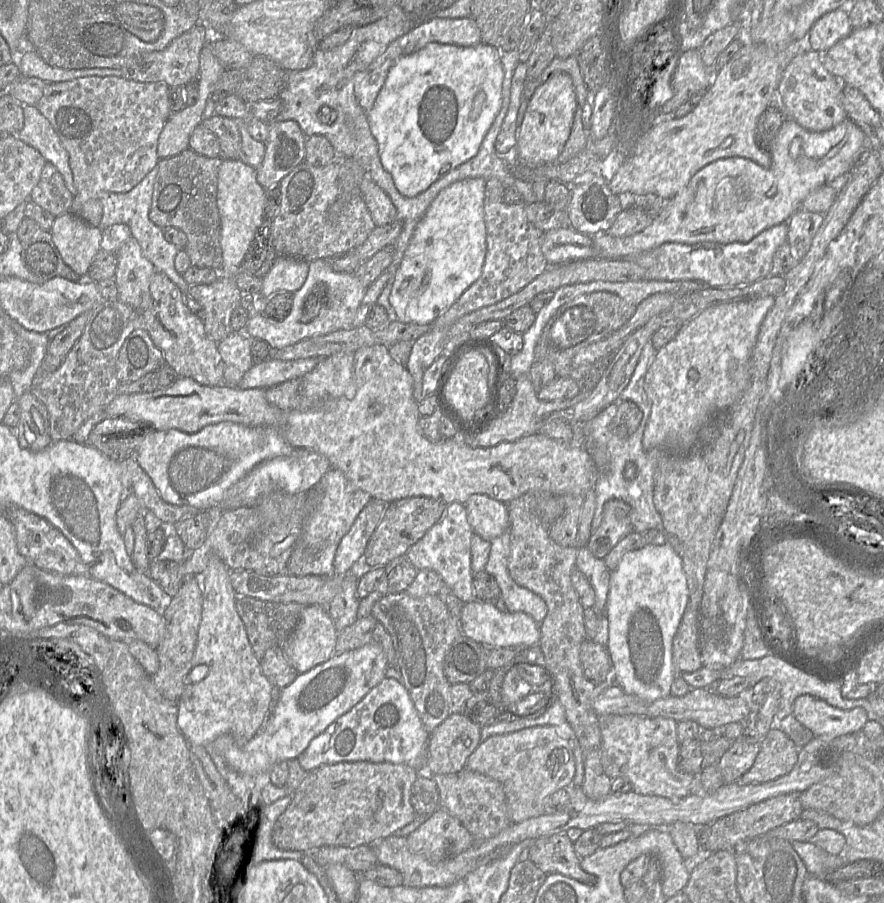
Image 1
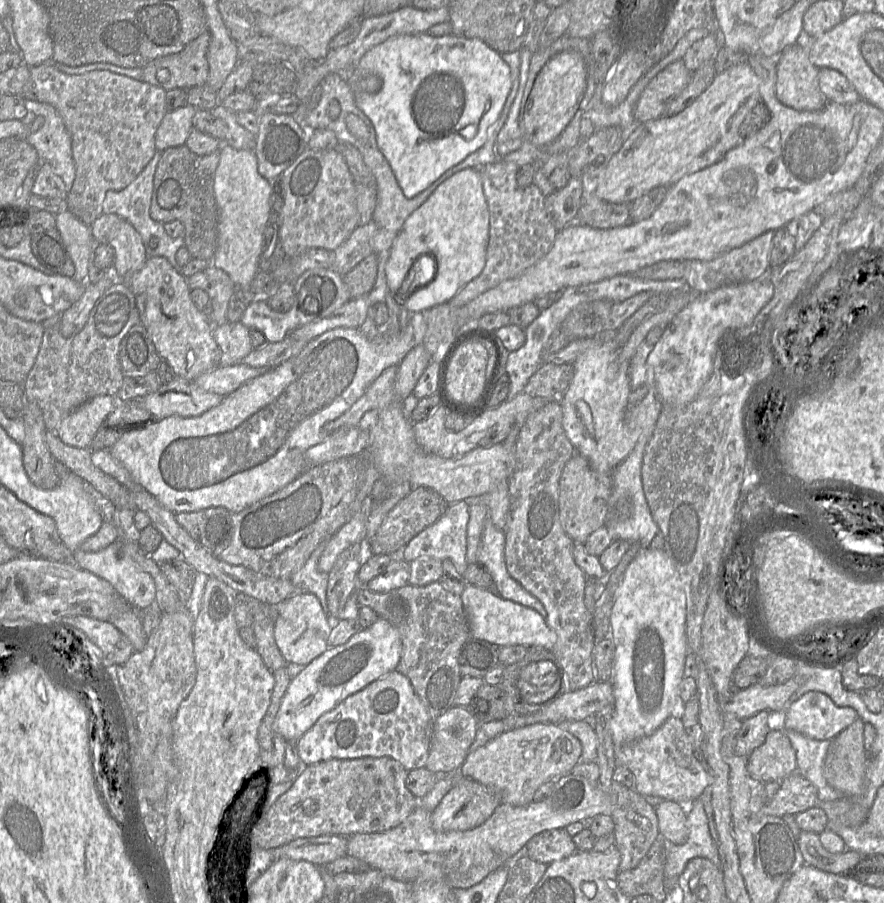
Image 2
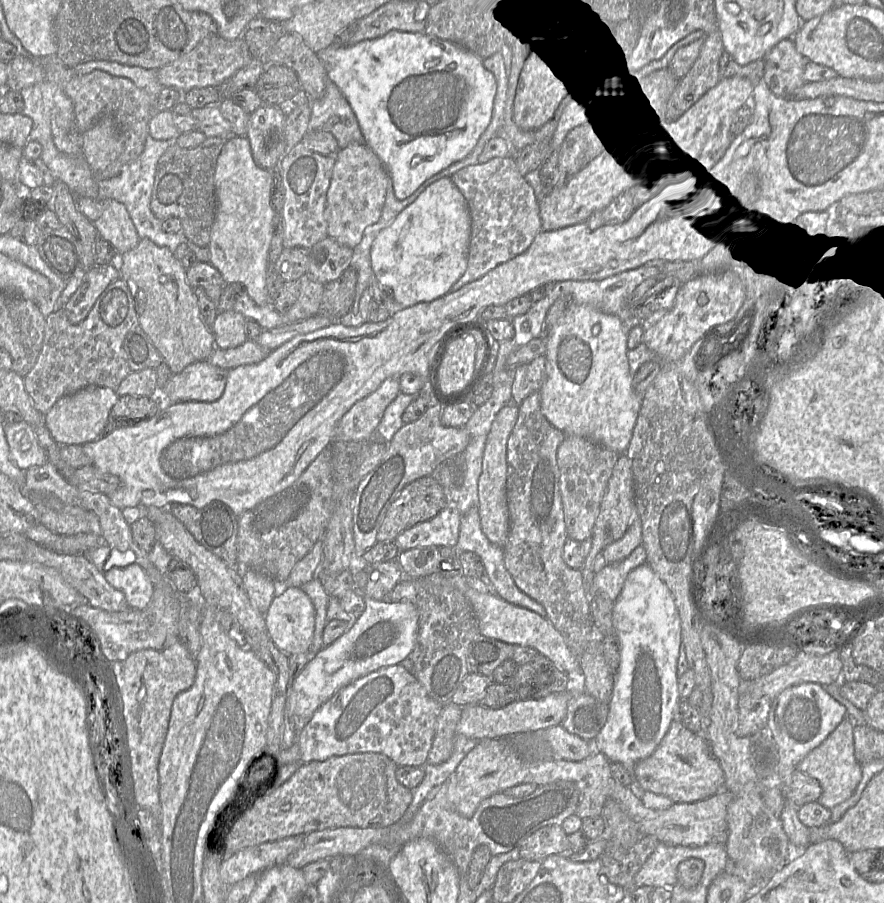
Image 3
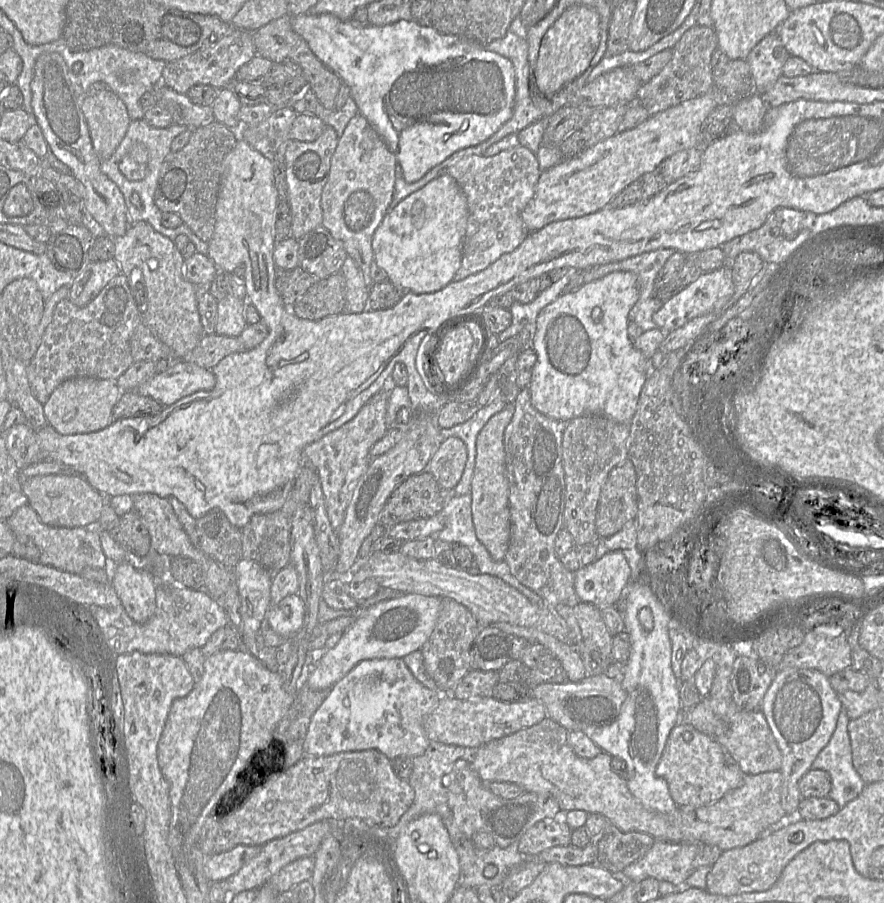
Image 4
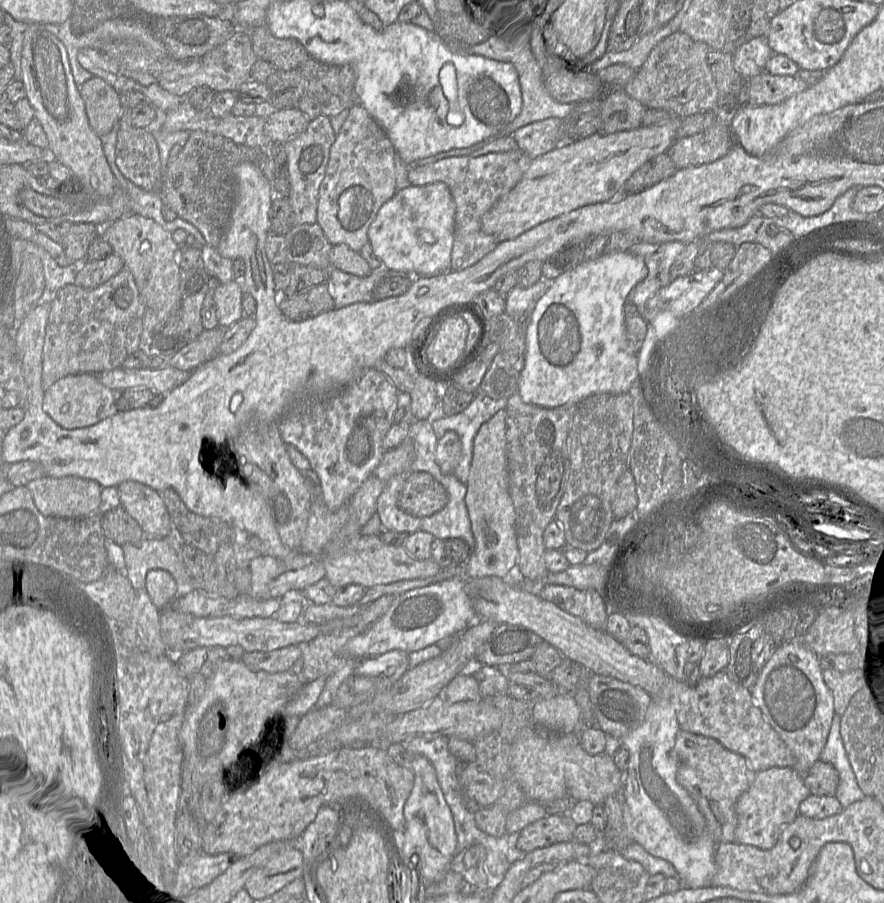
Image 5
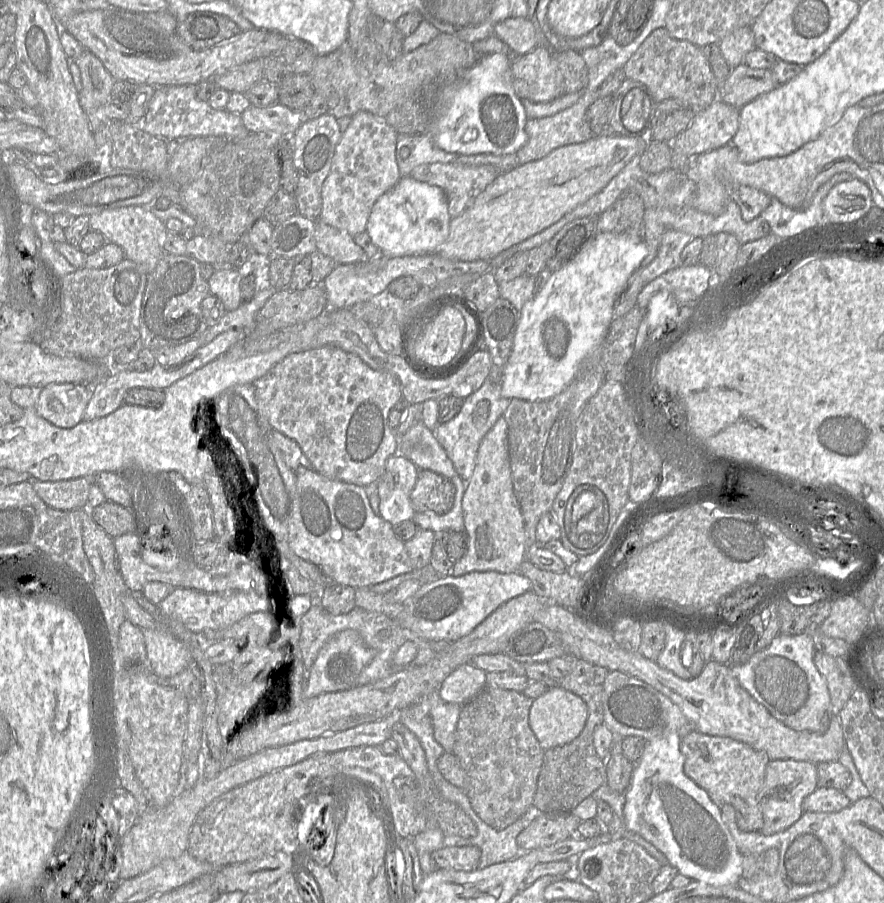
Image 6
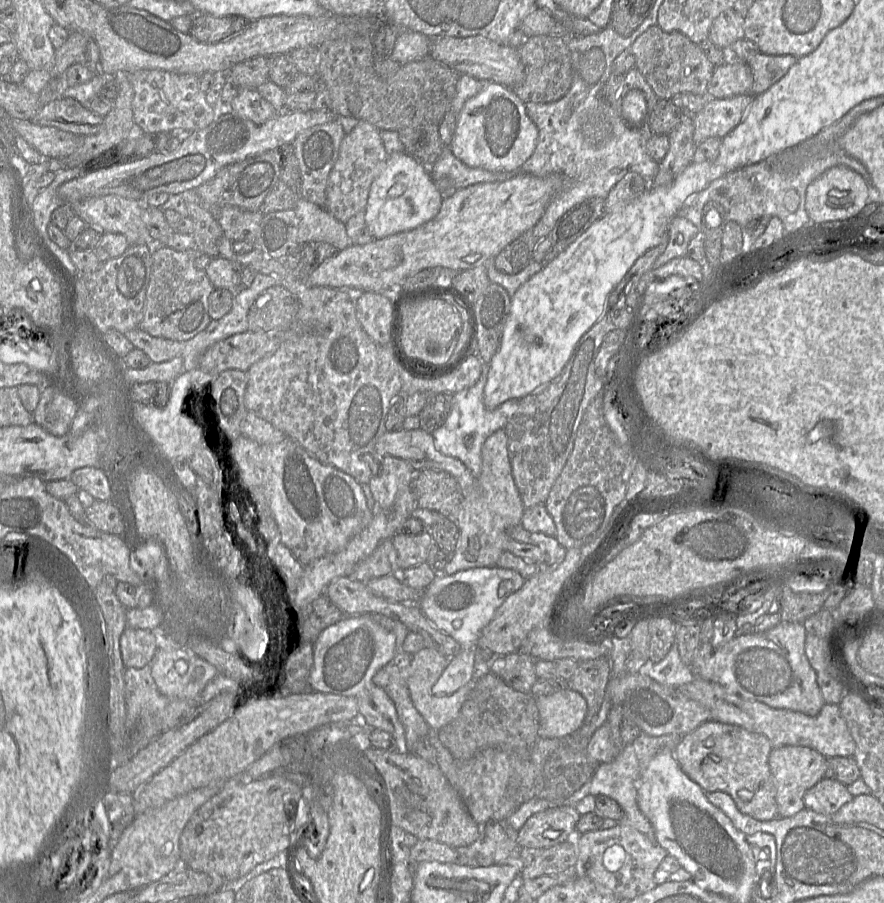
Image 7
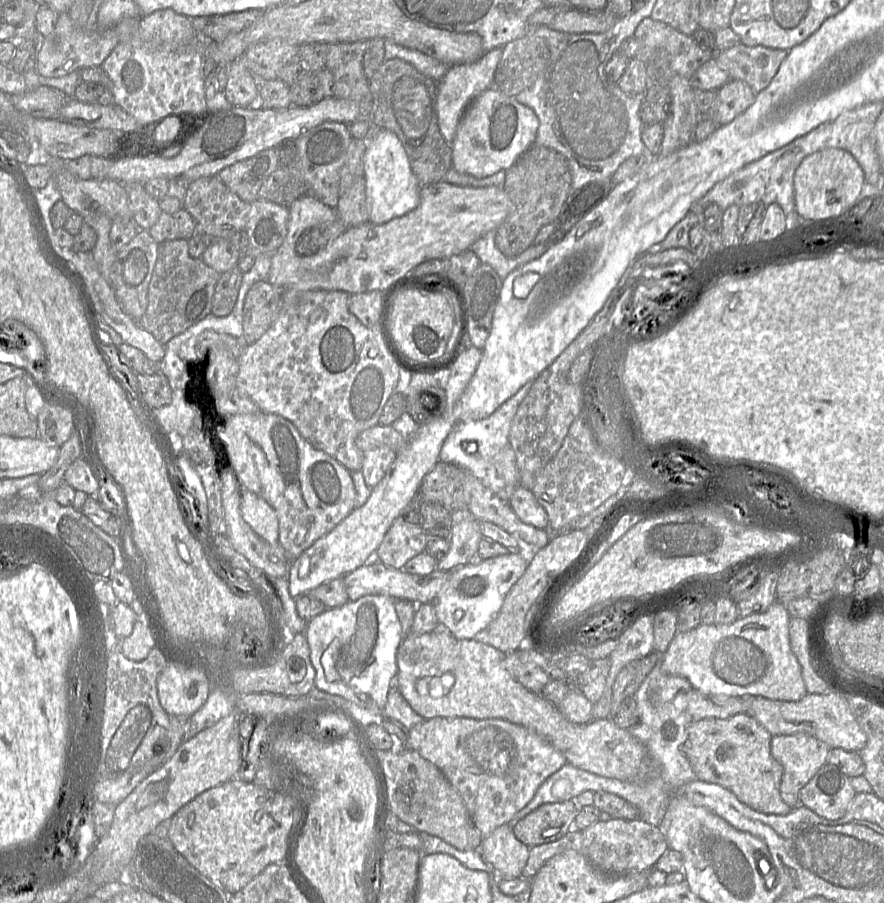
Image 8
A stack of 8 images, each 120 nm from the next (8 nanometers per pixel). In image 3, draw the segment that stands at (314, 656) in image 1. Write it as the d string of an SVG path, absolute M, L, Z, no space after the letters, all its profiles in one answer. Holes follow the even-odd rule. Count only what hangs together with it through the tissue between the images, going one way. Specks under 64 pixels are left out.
M279 587L281 589L274 597L265 614L267 632L276 647L287 656L298 653L308 653L313 641L315 629L315 608L309 596L300 587Z

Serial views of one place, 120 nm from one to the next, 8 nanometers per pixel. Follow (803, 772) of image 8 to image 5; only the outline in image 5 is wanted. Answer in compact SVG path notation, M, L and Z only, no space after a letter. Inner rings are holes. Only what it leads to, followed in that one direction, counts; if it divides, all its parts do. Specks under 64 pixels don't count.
M773 767L756 773L752 785L738 798L735 804L735 812L738 820L735 829L736 842L761 849L772 848L778 841L782 830L799 815L799 805L809 795L811 793L804 784L804 777L792 767Z

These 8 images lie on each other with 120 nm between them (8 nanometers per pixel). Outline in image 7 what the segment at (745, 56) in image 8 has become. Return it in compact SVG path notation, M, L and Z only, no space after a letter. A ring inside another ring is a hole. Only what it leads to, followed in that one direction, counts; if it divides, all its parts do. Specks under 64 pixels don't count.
M758 53L745 62L753 75L752 95L760 95L779 81L794 65L797 58L792 55L767 55Z

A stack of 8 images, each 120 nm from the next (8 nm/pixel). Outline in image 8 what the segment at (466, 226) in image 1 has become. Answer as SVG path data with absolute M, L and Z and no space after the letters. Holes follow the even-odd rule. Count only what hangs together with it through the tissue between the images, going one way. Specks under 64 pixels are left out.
M379 129L367 138L364 155L364 177L370 222L384 224L414 210L420 202L420 187L412 172L405 149L393 132Z

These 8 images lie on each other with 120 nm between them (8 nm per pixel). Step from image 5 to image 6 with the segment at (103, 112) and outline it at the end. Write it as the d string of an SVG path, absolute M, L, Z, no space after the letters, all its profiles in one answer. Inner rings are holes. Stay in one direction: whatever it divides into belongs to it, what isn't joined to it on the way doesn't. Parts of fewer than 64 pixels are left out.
M85 49L74 62L81 73L82 89L79 102L83 110L97 109L110 102L110 93L115 82L102 62Z

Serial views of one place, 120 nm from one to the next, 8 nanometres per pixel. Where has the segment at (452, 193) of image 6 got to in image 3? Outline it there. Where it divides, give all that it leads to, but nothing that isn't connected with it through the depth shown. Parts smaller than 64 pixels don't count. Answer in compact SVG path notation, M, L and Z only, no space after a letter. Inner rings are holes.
M512 156L495 157L484 163L466 166L454 173L452 179L468 202L472 223L468 266L451 292L525 252L543 229L539 199L519 172Z

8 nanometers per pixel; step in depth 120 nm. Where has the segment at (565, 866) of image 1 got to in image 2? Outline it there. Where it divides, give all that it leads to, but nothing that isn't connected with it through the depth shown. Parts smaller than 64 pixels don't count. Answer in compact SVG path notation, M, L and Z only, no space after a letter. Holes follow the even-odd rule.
M565 828L540 832L528 841L526 848L529 858L546 865L567 858L577 851Z

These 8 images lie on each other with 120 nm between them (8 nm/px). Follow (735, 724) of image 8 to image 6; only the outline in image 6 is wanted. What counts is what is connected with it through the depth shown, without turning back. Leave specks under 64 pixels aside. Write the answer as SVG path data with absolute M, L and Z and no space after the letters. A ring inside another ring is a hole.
M696 730L681 737L680 751L684 757L685 775L704 789L717 806L732 805L737 826L741 831L760 831L763 816L758 795L770 761L767 753L728 737L706 735Z

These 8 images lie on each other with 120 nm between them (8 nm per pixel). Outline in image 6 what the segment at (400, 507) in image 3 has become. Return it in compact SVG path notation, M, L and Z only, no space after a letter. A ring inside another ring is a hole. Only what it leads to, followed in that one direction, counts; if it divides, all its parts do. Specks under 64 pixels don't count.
M419 470L410 501L416 512L445 514L454 504L455 492L454 485L446 477L430 470Z

